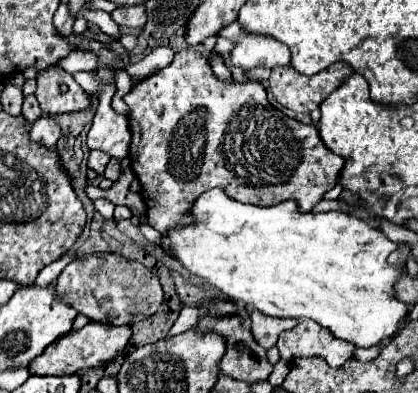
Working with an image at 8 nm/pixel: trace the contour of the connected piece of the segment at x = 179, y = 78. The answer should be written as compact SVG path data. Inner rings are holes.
M193 48L179 50L169 66L141 80L123 100L131 110L131 170L147 202L147 222L161 234L169 228L191 224L193 202L211 188L223 188L229 198L243 204L275 206L285 200L295 200L301 212L311 212L323 194L337 184L343 168L343 158L323 146L315 126L301 124L269 104L261 82L219 80L209 60Z

